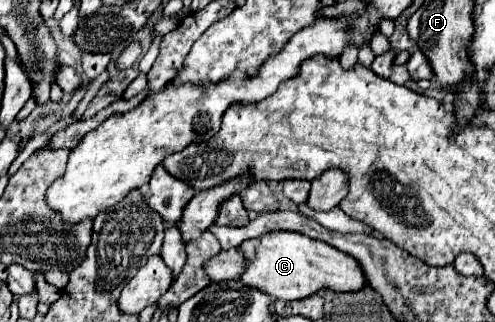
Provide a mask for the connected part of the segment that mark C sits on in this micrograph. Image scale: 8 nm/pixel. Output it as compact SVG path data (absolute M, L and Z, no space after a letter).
M269 231L261 239L247 239L239 245L245 257L245 271L241 273L241 283L259 289L275 299L293 301L309 297L321 289L333 291L359 291L365 285L365 275L361 265L347 253L333 249L321 241L313 241L301 233L293 231Z

